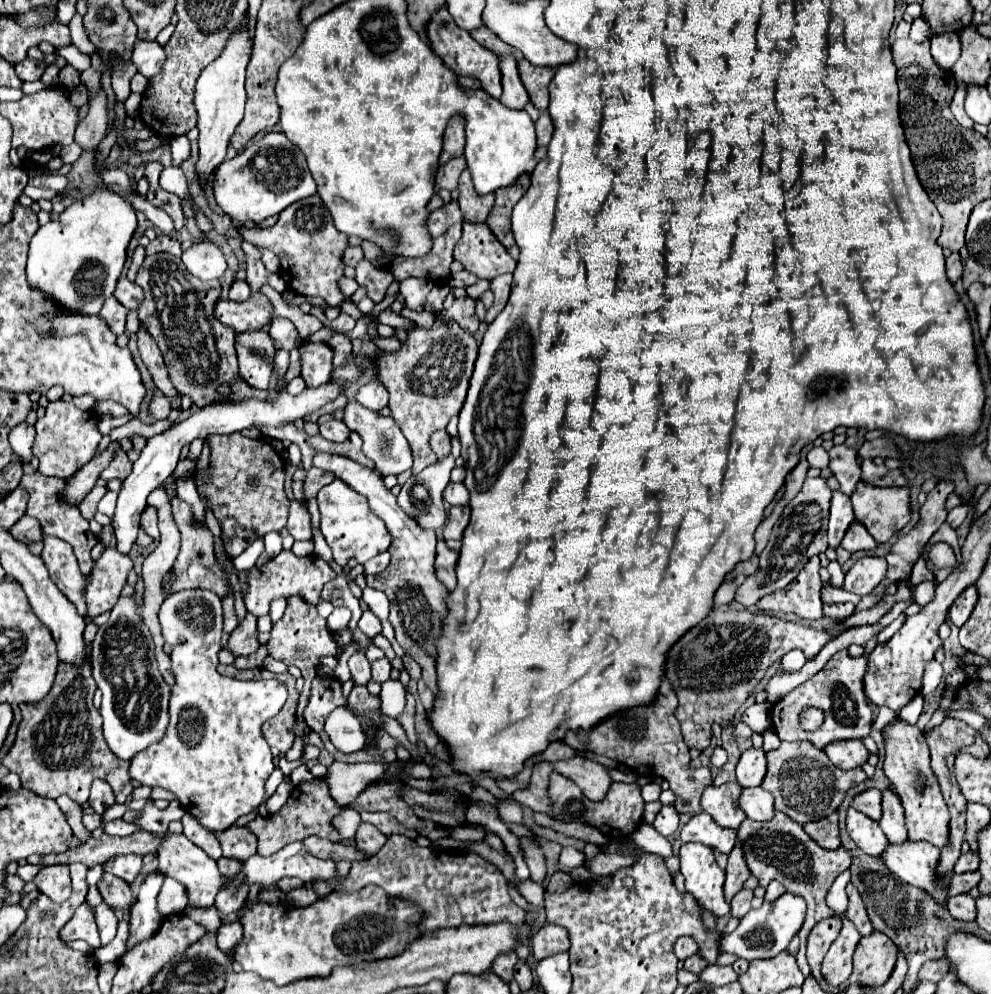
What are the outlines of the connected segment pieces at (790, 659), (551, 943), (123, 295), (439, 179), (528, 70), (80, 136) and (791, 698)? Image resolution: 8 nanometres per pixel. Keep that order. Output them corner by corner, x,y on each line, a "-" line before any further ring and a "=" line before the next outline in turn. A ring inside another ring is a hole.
794,650
794,652
788,652
782,660
780,660
780,668
786,668
788,672
794,672
794,670
800,670
804,666
806,658
802,656
802,652
=
544,924
538,934
534,934
532,938
532,954
536,958
536,962
560,954
560,952
568,952
570,948
570,940
568,940
568,932
566,928
558,926
558,924
=
120,278
118,280
118,288
114,290
114,296
116,300
120,300
122,306
126,306
128,310
136,310
142,300
144,300
144,292
142,288
136,284
136,282
130,282
126,278
=
464,156
452,158
446,164
442,164
438,168
438,174
436,174
436,192
454,190
458,186
458,178
460,178
464,168
466,168
466,158
=
518,60
518,70
520,70
520,78
522,84
528,90
528,96
532,98
532,104
538,110
546,110
550,96
548,96
548,82
554,76
554,70
546,68
546,66
532,66
528,60
=
100,90
96,94
88,94
88,116
78,124
74,140
82,146
82,150
96,148
108,130
108,108
106,108
106,92
=
846,650
836,652
822,672
818,672
808,682
800,684
796,690
786,694
778,704
774,704
772,722
774,722
774,730
776,730
778,738
784,742
806,740
806,742
814,744
818,750
824,750
824,746
828,746
830,742
836,742
836,740
866,738
870,734
874,720
872,720
870,704
862,690
864,672
866,672
864,656
850,658
-
806,708
820,708
824,712
824,724
814,732
806,732
800,726
800,716

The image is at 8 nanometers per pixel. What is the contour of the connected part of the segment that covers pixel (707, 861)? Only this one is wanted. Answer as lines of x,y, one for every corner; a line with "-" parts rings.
682,844
680,846
680,872
686,878
686,890
694,894
698,904
704,910
710,910
714,916
726,916
730,912
730,904
724,900
724,872
718,868
714,860
714,852
704,844

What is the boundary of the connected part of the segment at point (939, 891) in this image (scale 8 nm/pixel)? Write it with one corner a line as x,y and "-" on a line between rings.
908,840
906,844
900,846
890,844
882,860
902,882
924,890
940,906
946,906
948,884
942,884
938,878
938,862
940,862
938,848
926,842

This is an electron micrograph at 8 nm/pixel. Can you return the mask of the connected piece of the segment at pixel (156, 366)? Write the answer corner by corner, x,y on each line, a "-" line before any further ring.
142,330
138,332
138,348
140,348
140,356
142,356
146,368
150,370
150,374
152,374
154,384
158,386
158,390
166,398
172,400
172,408
174,410
182,410
182,406
180,406
180,394
174,388
174,384
170,382
170,378
168,378
168,368
166,368
166,364
162,360
162,352
154,344
154,340
150,338
148,332
142,332

